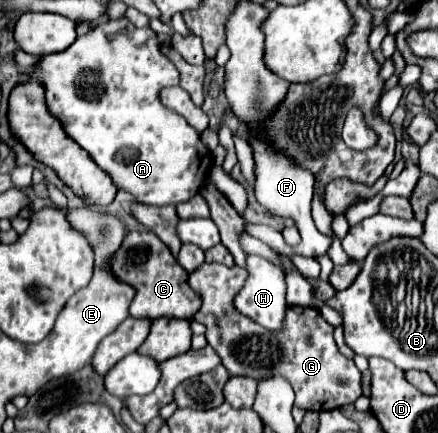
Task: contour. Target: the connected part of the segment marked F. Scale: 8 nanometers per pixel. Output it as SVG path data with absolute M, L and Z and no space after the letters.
M252 140L250 142L252 150L254 150L254 162L256 162L256 200L270 212L276 214L280 218L290 218L296 222L296 228L302 236L302 242L298 246L288 246L282 234L270 227L262 225L245 224L245 230L253 237L258 238L267 244L273 251L280 254L302 254L302 256L318 256L318 254L326 254L328 246L330 246L330 238L326 238L324 234L318 232L312 214L310 214L310 202L312 202L312 190L314 190L314 176L304 168L294 166L282 152L272 150L266 142L262 140Z

